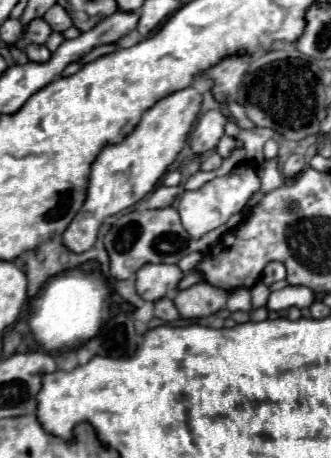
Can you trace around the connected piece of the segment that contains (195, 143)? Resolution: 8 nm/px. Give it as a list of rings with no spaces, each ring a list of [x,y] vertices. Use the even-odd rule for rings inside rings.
[[[210,110],[206,112],[196,128],[190,134],[190,148],[196,156],[202,156],[210,150],[216,148],[218,140],[224,136],[224,124],[228,122],[228,118],[220,112],[220,110]]]

